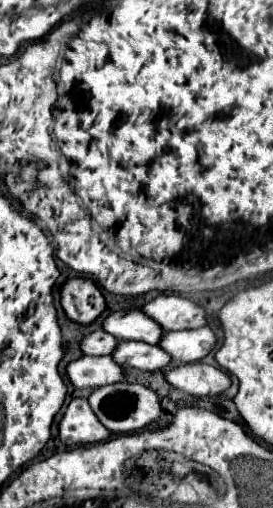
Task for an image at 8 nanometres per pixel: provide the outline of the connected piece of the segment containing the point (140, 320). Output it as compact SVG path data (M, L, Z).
M142 309L116 311L104 321L104 331L112 333L120 341L144 341L150 345L158 345L164 329L154 323Z

